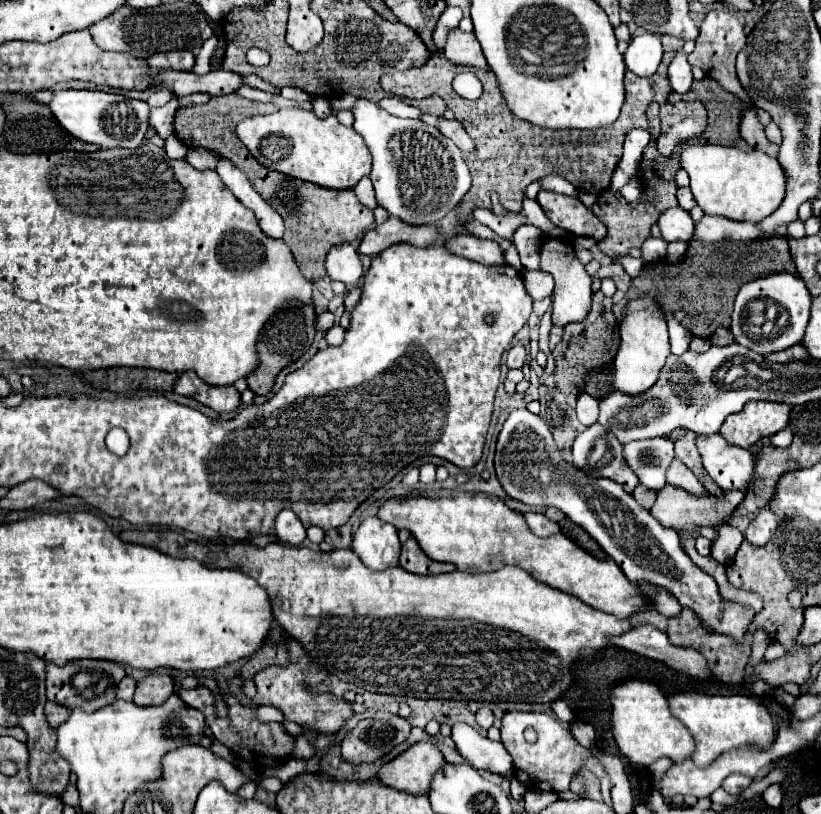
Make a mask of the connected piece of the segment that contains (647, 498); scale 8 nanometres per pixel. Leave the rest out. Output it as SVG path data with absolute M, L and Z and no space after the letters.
M640 485L634 489L632 495L634 495L634 499L636 499L644 509L650 509L650 507L654 505L654 501L656 501L656 491L648 491L646 487L640 487Z

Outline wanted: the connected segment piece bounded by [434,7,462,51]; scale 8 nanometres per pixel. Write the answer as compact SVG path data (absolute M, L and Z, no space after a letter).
M446 7L446 11L442 13L442 17L438 19L436 29L434 29L434 43L436 43L438 51L444 49L448 33L458 27L460 19L462 19L462 9L460 7Z

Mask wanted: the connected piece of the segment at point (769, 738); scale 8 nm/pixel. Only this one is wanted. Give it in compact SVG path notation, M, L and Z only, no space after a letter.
M676 693L668 697L670 711L678 717L696 741L692 761L698 767L712 765L724 751L740 747L768 749L774 739L774 723L762 703L748 695L704 695L704 693Z

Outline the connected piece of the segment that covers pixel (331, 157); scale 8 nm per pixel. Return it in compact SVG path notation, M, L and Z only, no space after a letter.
M284 107L270 115L242 119L236 127L236 135L264 167L328 189L356 187L356 183L368 175L372 167L372 157L362 137L352 127L338 123L334 115L318 119L312 111Z

